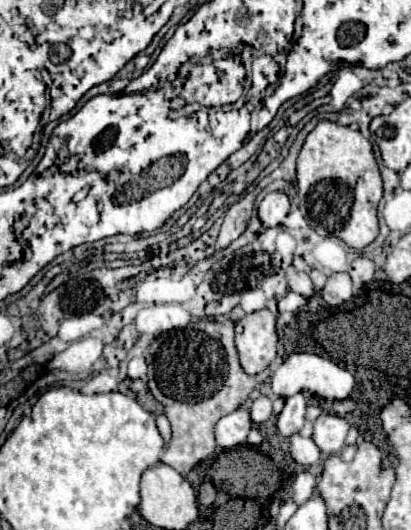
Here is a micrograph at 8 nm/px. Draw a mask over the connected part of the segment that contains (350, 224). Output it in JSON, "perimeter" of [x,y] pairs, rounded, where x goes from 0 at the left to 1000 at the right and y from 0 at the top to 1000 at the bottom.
{"perimeter":[[[786,226],[745,258],[725,292],[725,391],[745,402],[754,428],[779,443],[813,443],[847,466],[876,474],[920,447],[915,394],[929,375],[929,334],[895,262],[866,240],[832,240],[818,230]]]}

